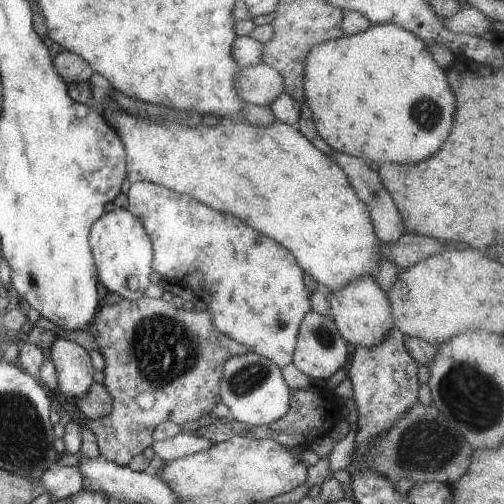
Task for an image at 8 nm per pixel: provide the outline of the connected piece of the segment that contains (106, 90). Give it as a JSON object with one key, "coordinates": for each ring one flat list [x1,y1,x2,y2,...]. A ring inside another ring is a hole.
{"coordinates":[[91,74,87,80,91,92,91,100,93,101,93,109,98,111,100,115,104,118,105,122,116,132,117,136,123,144,125,152,124,170,125,178,130,184,138,181,148,181,162,188,167,188,176,194,181,194,184,196,189,196,189,198,213,208,213,210,219,210,219,212,229,212,233,214,235,218,239,218,241,222,245,222,247,226,251,226,255,232,261,232,263,236,271,238,273,242,281,244,283,248,287,248,299,265,299,268,309,274,315,282,317,282,317,289,322,290,325,294,329,292,334,293,335,291,341,290,347,283,354,282,356,279,361,277,370,276,373,270,378,270,378,266,381,262,380,260,380,240,376,237,374,233,374,228,371,224,371,219,369,216,369,209,367,205,360,199,357,198,355,189,349,184,348,178,343,174,343,171,337,164,335,164,329,156,322,153,316,146,313,146,294,125,288,125,277,120,273,121,267,126,258,127,249,124,247,121,241,120,231,120,223,117,218,120,215,126,199,126,199,128,181,128,179,124,163,124,149,122,149,120,143,120,139,116,131,116,123,110,119,110,119,106,111,100,111,90,113,86,107,82,107,80,100,76,99,74]]}

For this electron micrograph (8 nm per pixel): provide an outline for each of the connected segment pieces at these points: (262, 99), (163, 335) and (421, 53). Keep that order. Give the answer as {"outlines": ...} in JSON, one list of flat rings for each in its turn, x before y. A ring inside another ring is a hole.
{"outlines":[[[263,62,242,67,234,76,234,87,245,103,254,105,270,105,283,93,281,75]],[[145,295,137,300,122,299,111,306,101,305,92,322,97,329,94,339,105,364,102,386,111,398,111,410,101,418,87,420,85,427,95,437,99,455,119,466,126,466,134,457,141,457,141,452,152,444,154,429,161,422,173,422,183,427,187,422,210,414,211,408,221,402,219,383,225,361,232,356,252,352,248,346,220,333,207,309,186,311,160,298],[139,392,147,392,151,398,151,406,145,410,137,404]],[[391,23,370,24,357,34,343,34,311,48,304,62,302,91,319,136,335,152,363,158,373,166,384,162,409,164,429,158,447,138,455,112,455,98,445,71,437,66,426,44]]]}

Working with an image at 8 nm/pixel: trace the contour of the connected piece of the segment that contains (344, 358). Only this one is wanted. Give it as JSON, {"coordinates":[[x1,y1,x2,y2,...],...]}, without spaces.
{"coordinates":[[309,309,299,322,291,363,314,383,323,384,336,370,347,365,351,350,339,334,331,316,318,314]]}

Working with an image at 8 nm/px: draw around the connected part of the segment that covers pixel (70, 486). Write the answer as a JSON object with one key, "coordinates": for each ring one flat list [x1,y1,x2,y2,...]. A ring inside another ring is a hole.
{"coordinates":[[57,463,51,464,40,478,51,502,78,494,83,490,81,480,83,476,77,470,77,466,60,466]]}

